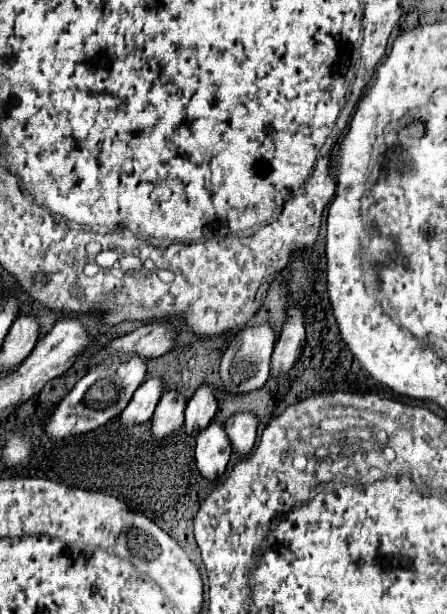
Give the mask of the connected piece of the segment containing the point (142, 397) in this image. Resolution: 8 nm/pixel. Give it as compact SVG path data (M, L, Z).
M158 376L148 378L138 388L138 392L132 396L130 404L124 408L124 412L118 416L118 420L126 426L148 422L152 418L152 414L156 410L156 404L158 404L162 394L164 394L164 380L158 378Z

